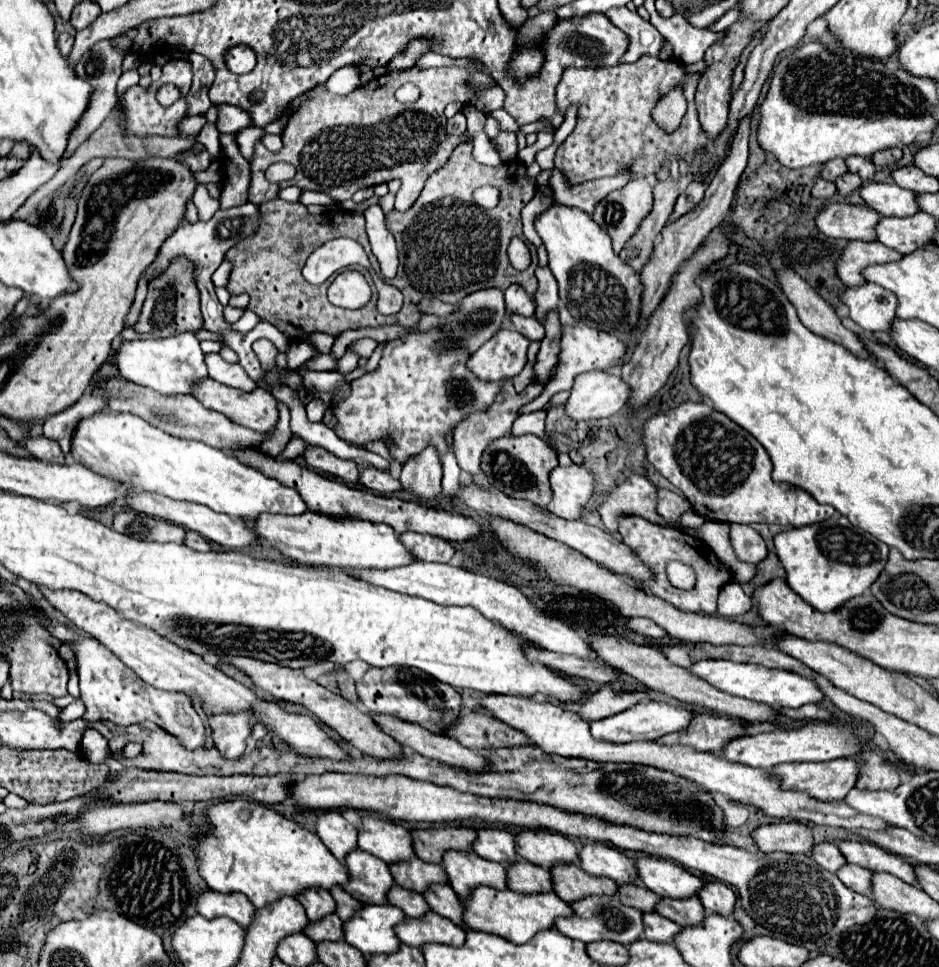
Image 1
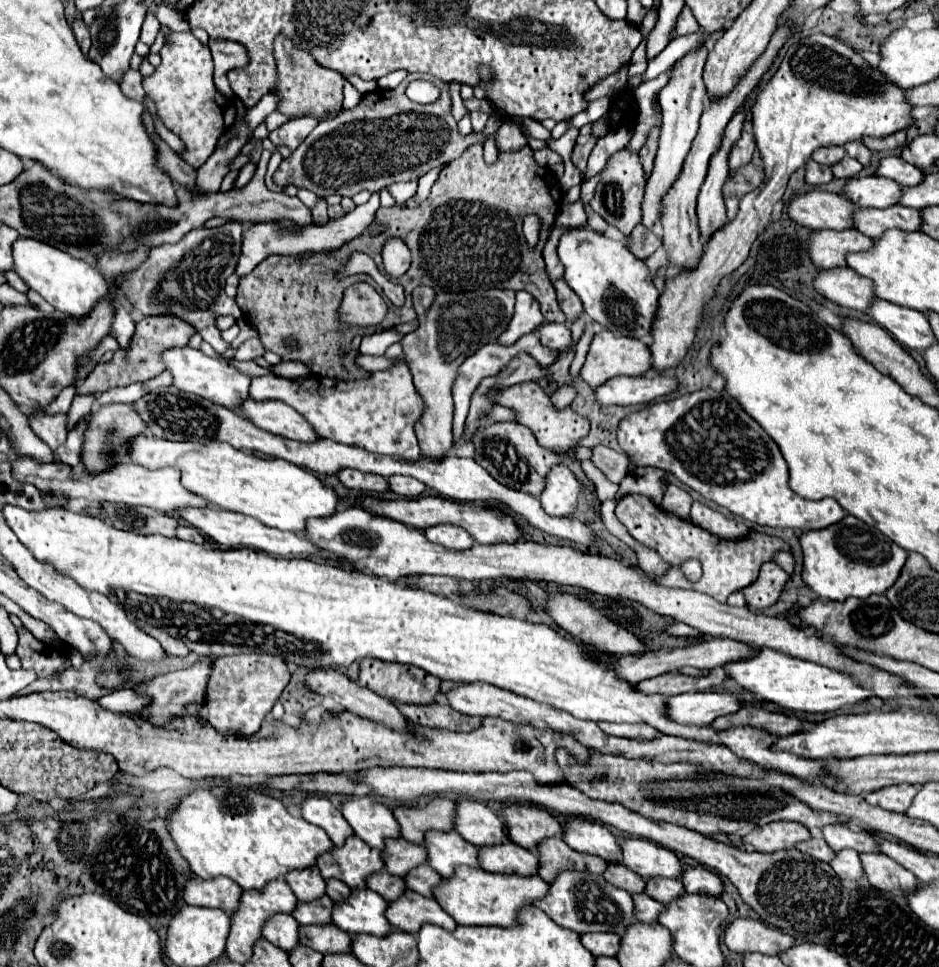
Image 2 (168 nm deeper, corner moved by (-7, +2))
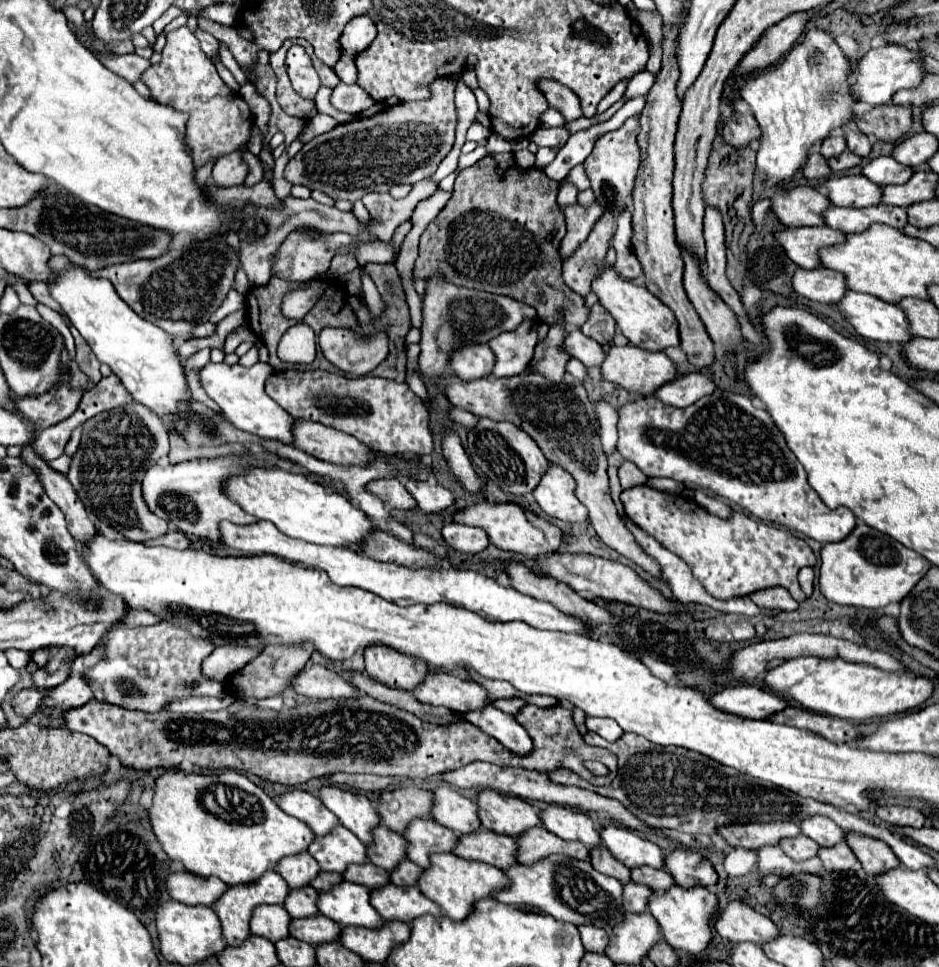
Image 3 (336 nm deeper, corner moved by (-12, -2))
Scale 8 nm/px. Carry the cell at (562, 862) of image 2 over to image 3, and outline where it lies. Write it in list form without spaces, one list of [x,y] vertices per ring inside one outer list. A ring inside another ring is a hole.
[[[544,826],[528,828],[518,838],[516,860],[520,864],[534,864],[550,854],[566,854],[576,860],[588,860],[588,848],[582,842],[566,842]]]

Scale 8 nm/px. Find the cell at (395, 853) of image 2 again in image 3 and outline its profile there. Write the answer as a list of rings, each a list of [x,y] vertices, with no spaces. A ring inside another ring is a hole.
[[[376,826],[372,830],[374,842],[366,848],[368,860],[384,870],[392,870],[400,860],[404,860],[404,840],[398,832],[388,830],[386,826]]]

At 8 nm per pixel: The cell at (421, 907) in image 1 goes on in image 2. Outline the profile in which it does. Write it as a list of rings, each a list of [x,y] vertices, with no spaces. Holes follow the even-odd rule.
[[[375,874],[367,880],[367,888],[381,894],[387,902],[395,902],[399,900],[405,892],[407,892],[407,884],[403,878],[399,876],[393,876],[393,874]]]

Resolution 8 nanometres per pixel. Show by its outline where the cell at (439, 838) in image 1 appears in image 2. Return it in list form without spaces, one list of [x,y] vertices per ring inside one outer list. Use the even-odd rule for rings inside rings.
[[[435,798],[425,806],[401,806],[393,810],[395,818],[401,824],[401,836],[407,842],[425,844],[425,834],[431,830],[449,832],[453,830],[453,820],[457,814],[457,806],[449,798]]]

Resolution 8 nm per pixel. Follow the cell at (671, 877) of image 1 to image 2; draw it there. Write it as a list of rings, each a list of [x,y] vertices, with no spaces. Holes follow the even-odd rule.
[[[619,838],[619,844],[623,850],[623,864],[641,878],[681,878],[683,864],[671,850],[643,838]]]

